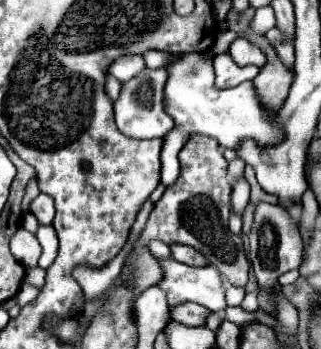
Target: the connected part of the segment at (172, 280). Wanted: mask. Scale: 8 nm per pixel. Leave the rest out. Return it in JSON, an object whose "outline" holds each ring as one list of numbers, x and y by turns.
{"outline":[[172,257,158,259,158,263,164,269,164,277,156,287,166,293,170,309,188,301,204,305,210,311,226,309,224,281,214,267,190,267]]}

